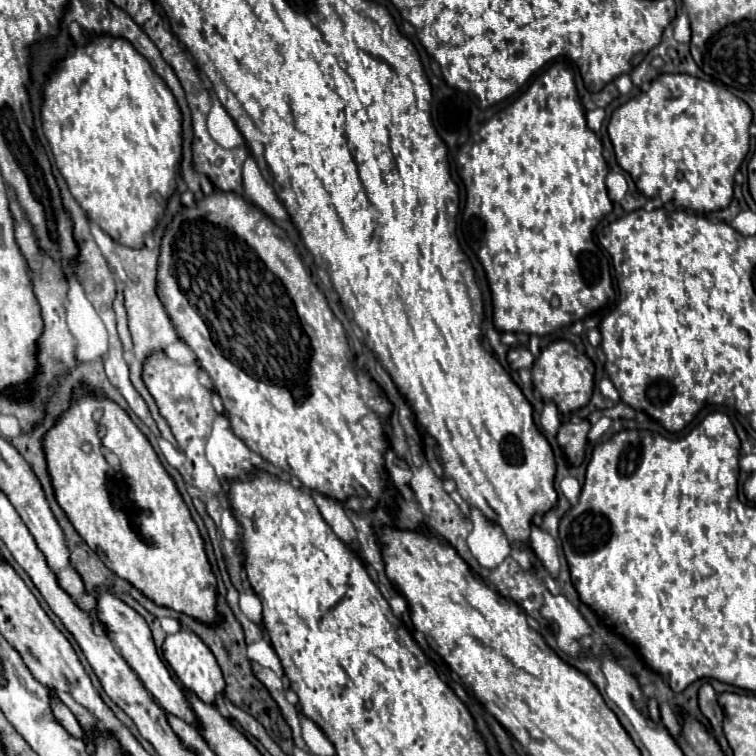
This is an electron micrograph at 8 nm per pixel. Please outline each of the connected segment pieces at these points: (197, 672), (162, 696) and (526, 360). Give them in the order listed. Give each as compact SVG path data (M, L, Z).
M183 630L167 636L163 642L163 658L167 660L167 664L171 666L175 676L181 680L181 684L189 692L193 692L197 698L201 698L205 704L213 704L215 696L225 690L225 680L223 680L221 668L219 668L215 656L211 654L211 650L201 642L199 636L183 632Z
M97 588L97 590L103 590L101 596L99 596L99 620L107 622L107 626L111 626L111 640L113 640L115 648L119 650L119 654L135 670L135 674L139 676L143 686L151 692L151 696L161 704L163 710L175 714L177 718L185 720L193 728L199 728L199 720L197 720L195 712L191 710L185 692L177 686L177 682L171 678L167 666L157 656L157 650L155 650L155 644L153 644L151 630L149 630L147 622L131 606L127 606L123 600L119 600L113 594L109 594L105 588Z
M517 346L517 348L511 348L509 354L507 354L507 362L513 370L521 370L521 368L531 368L534 364L535 357L529 348L523 348L523 346Z

